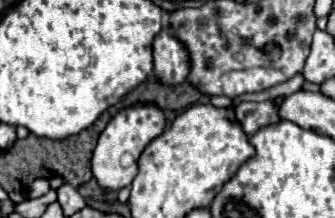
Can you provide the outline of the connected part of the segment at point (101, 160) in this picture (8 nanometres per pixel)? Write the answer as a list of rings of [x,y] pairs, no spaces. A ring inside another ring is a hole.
[[[138,104],[134,108],[120,110],[106,126],[106,130],[100,134],[98,144],[92,154],[92,174],[98,182],[98,186],[104,192],[116,192],[132,184],[136,172],[138,172],[138,158],[142,150],[162,134],[166,126],[164,112],[156,108],[154,104]]]

